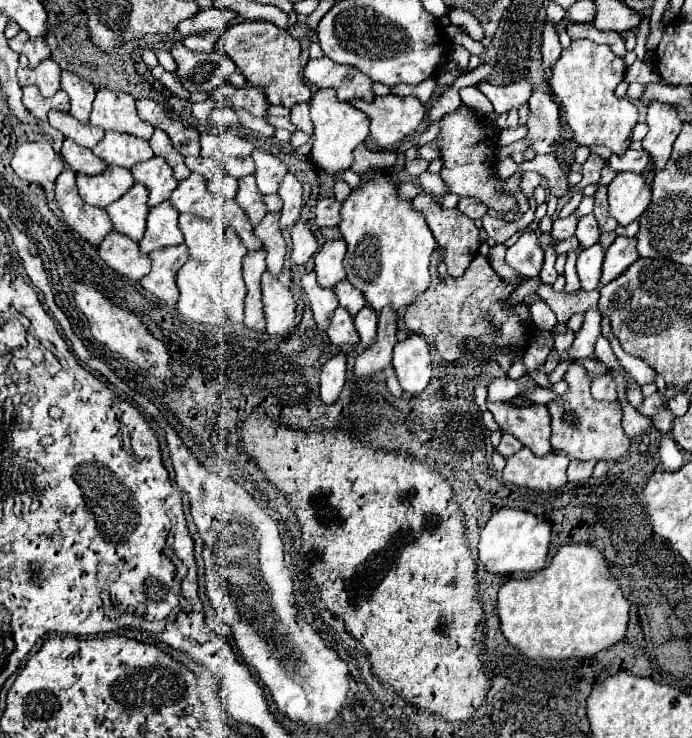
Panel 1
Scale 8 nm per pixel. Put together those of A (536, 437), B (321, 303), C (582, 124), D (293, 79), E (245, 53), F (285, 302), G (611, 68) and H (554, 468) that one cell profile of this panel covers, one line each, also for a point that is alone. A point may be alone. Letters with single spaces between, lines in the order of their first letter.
A
B
C G
D E
F
H

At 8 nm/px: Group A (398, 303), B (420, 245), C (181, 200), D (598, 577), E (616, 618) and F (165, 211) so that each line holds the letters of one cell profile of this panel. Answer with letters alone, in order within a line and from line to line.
A B
C
D E
F

